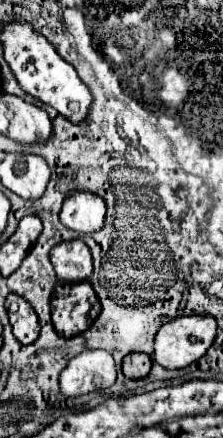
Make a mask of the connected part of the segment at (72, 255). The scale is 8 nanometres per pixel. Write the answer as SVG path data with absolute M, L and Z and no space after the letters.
M65 240L51 250L51 264L61 282L83 282L91 276L91 252L83 240Z

